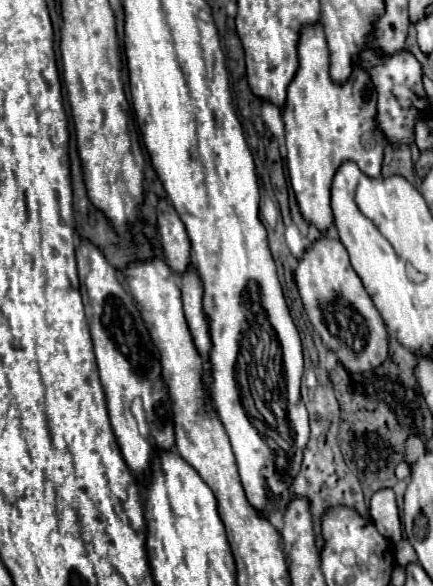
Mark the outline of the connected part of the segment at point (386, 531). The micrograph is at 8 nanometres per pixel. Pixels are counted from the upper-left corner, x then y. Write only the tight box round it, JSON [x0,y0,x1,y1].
[369,488,401,544]

